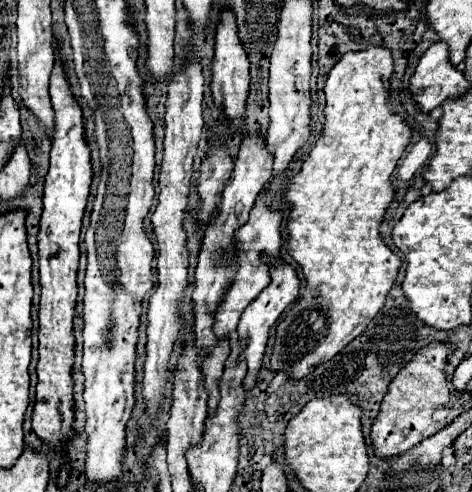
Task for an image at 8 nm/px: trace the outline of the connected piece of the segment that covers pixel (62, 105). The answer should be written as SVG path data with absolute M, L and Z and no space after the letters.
M56 52L54 70L50 76L50 100L54 108L54 136L50 150L50 170L44 186L44 212L40 218L38 250L40 250L40 360L36 366L36 404L32 416L32 428L46 444L62 448L62 438L72 436L74 402L72 402L72 364L74 364L74 332L72 318L76 306L76 270L78 270L78 240L82 228L82 216L92 184L92 162L90 148L84 136L82 108L74 98L70 84L64 74L64 64Z

